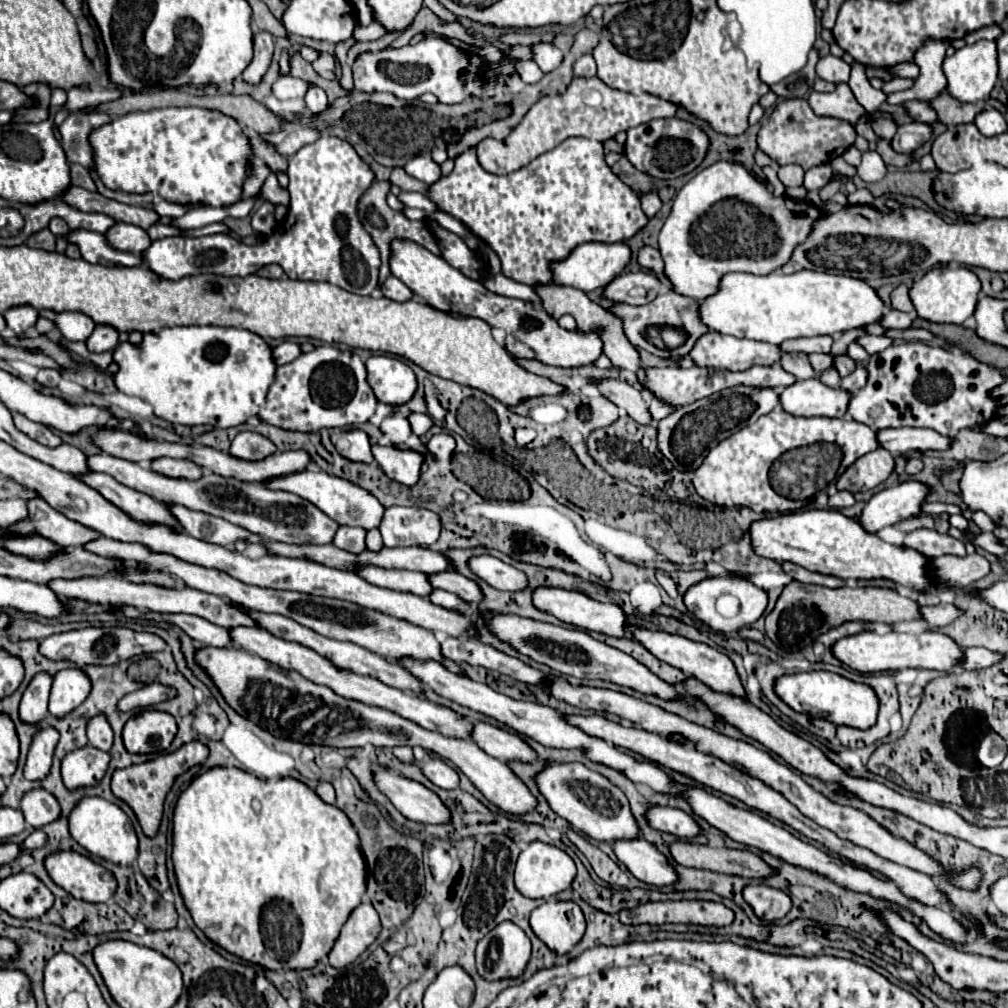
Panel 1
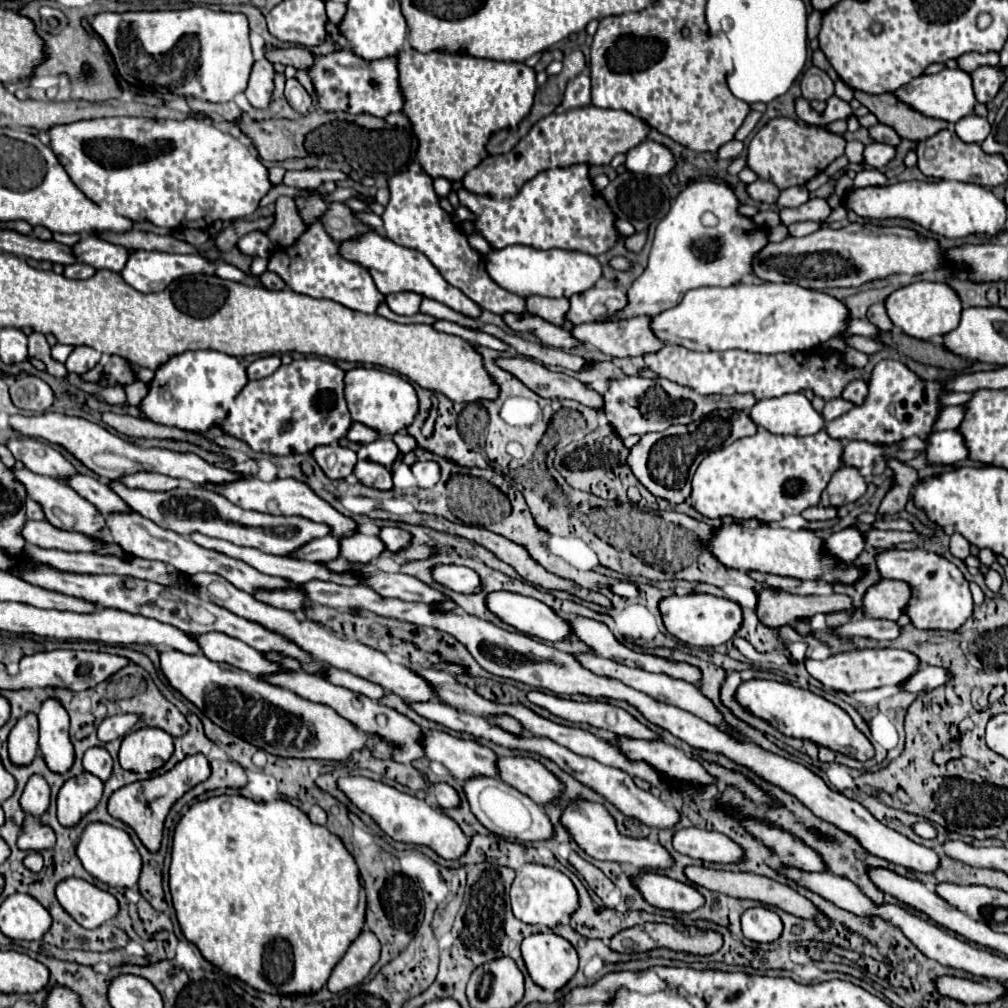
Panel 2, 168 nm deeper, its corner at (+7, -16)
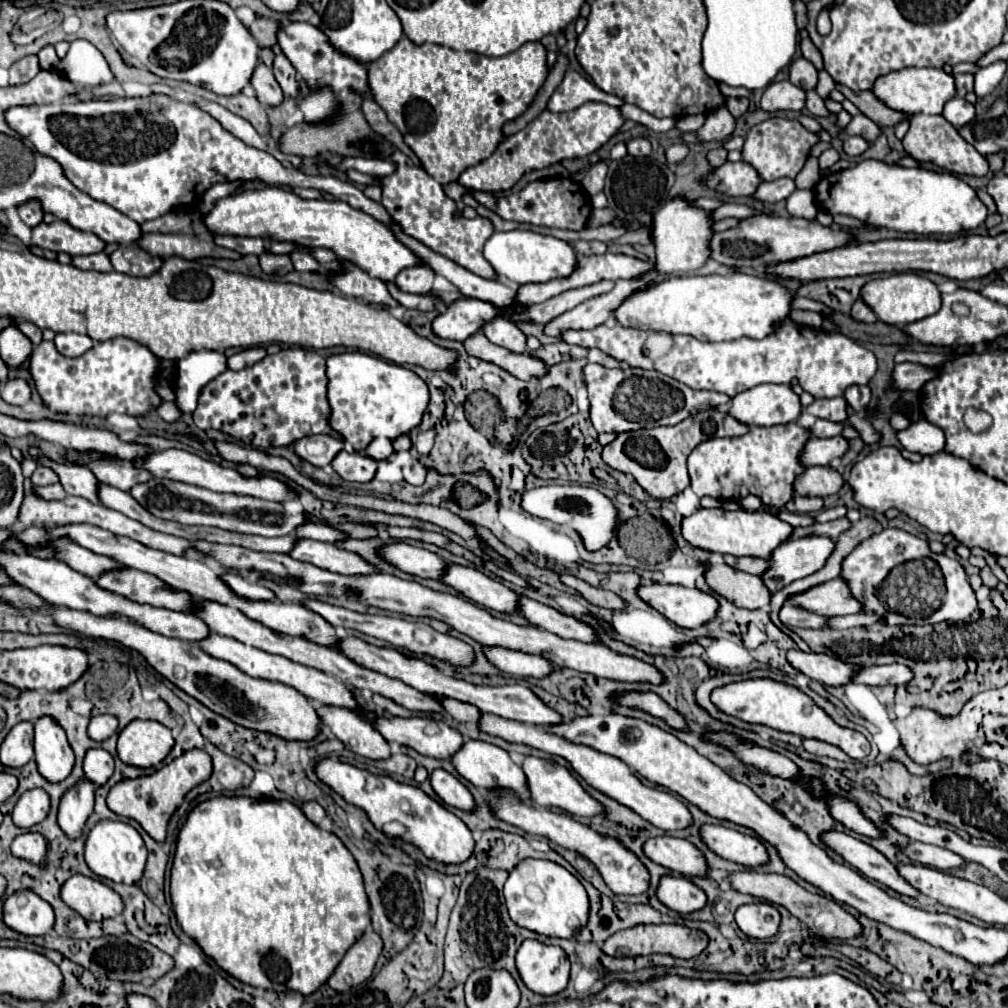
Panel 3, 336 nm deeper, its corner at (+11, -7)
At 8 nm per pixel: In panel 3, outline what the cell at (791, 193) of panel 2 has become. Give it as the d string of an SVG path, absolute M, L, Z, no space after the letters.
M777 179L771 183L761 183L759 189L755 191L755 197L763 203L777 203L787 199L795 191L795 181L793 179Z

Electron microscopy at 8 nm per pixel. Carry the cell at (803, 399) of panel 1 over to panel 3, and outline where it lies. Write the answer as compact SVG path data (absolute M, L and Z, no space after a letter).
M757 385L733 397L731 415L745 425L785 425L801 417L803 407L791 385Z

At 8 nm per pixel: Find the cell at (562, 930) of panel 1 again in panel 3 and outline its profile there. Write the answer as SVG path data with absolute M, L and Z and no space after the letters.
M525 939L517 951L517 969L523 983L541 995L555 995L567 987L569 959L559 945Z

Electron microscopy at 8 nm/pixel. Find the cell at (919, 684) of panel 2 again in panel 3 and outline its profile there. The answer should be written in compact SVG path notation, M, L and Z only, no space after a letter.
M891 663L891 665L873 665L861 669L855 677L853 683L863 683L863 685L901 685L909 683L915 677L915 673L901 663Z

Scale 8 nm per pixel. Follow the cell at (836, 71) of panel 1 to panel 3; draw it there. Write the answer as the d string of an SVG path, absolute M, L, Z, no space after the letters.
M799 57L791 63L789 75L791 75L791 83L801 87L803 91L809 91L809 89L817 87L817 69L805 57Z

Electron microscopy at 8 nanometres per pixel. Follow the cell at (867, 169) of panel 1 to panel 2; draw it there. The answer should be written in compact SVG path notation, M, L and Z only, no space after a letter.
M865 168L865 170L857 172L857 176L855 176L853 182L855 182L857 188L865 188L865 186L885 186L887 184L887 178L885 178L885 174L881 174L875 168Z

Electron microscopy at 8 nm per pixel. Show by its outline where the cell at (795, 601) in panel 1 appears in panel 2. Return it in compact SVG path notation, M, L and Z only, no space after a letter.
M759 588L757 594L757 616L765 626L793 624L797 618L815 616L817 612L851 610L851 598L845 594L831 596L799 596L777 588Z

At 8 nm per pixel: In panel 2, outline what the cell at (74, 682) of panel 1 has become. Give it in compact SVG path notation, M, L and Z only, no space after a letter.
M45 700L37 718L41 756L51 772L65 774L75 760L75 750L69 740L69 716L57 700Z

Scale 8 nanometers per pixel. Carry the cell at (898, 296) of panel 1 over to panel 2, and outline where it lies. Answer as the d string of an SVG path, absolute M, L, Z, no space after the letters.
M873 304L873 306L867 310L867 320L869 320L871 324L875 324L875 326L877 326L879 330L883 330L883 332L887 332L887 330L893 328L893 324L891 324L891 320L889 320L883 304Z

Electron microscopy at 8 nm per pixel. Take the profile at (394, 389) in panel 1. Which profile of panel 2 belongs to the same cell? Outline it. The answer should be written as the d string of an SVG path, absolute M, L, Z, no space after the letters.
M357 366L345 372L345 400L351 414L351 420L365 424L375 430L379 436L393 436L413 424L419 412L419 398L409 380L399 374L391 374L377 368Z

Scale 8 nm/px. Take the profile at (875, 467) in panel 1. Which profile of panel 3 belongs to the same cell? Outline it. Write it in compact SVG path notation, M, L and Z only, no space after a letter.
M807 467L803 475L795 481L795 495L807 497L829 497L835 495L845 485L845 479L839 471L831 467Z

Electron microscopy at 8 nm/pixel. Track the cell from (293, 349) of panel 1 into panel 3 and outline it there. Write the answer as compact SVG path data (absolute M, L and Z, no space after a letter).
M253 347L253 349L243 349L235 355L231 355L227 359L227 365L231 371L241 371L241 369L247 369L251 365L255 365L259 359L263 359L267 355L267 351L263 347Z

